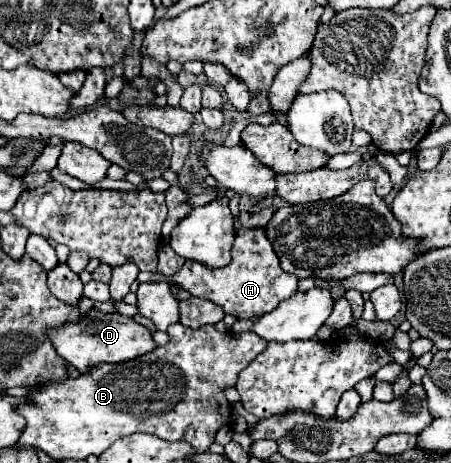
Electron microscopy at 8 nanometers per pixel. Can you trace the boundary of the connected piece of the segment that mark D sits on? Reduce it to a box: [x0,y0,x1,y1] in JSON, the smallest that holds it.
[49,310,157,374]

